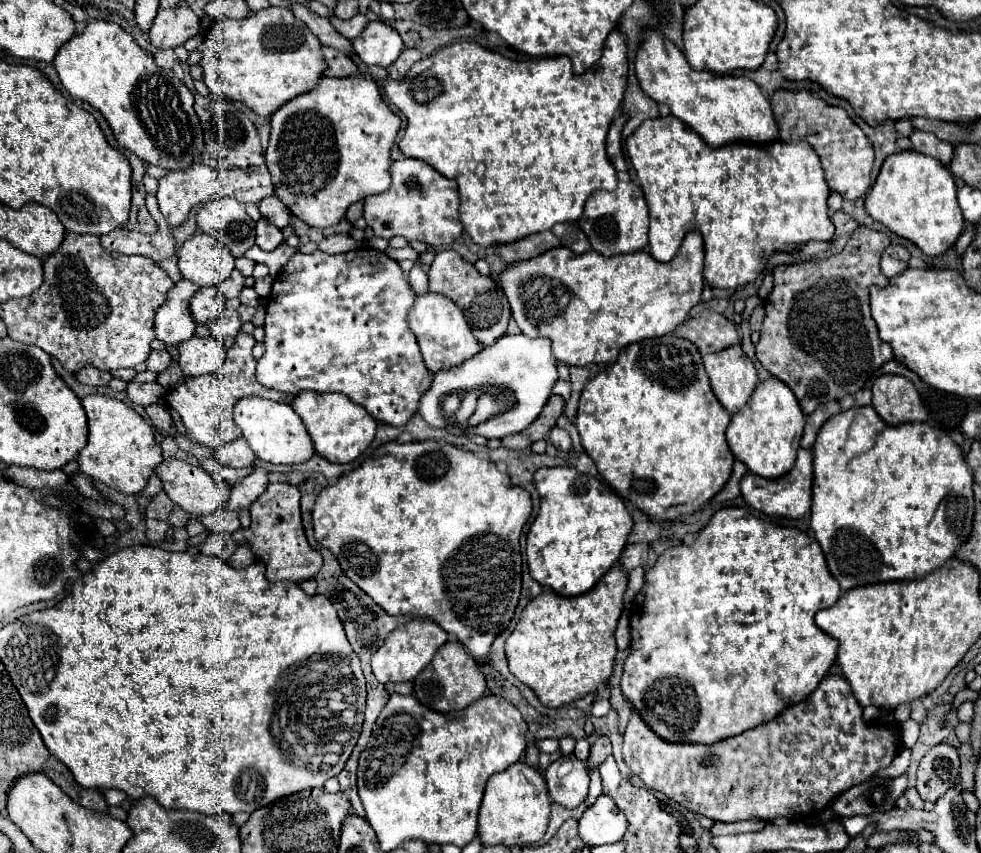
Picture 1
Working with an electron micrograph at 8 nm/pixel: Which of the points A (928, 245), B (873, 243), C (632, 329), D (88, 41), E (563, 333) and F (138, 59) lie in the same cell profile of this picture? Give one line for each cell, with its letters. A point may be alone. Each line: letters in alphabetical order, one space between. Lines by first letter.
A
B
C E
D F

